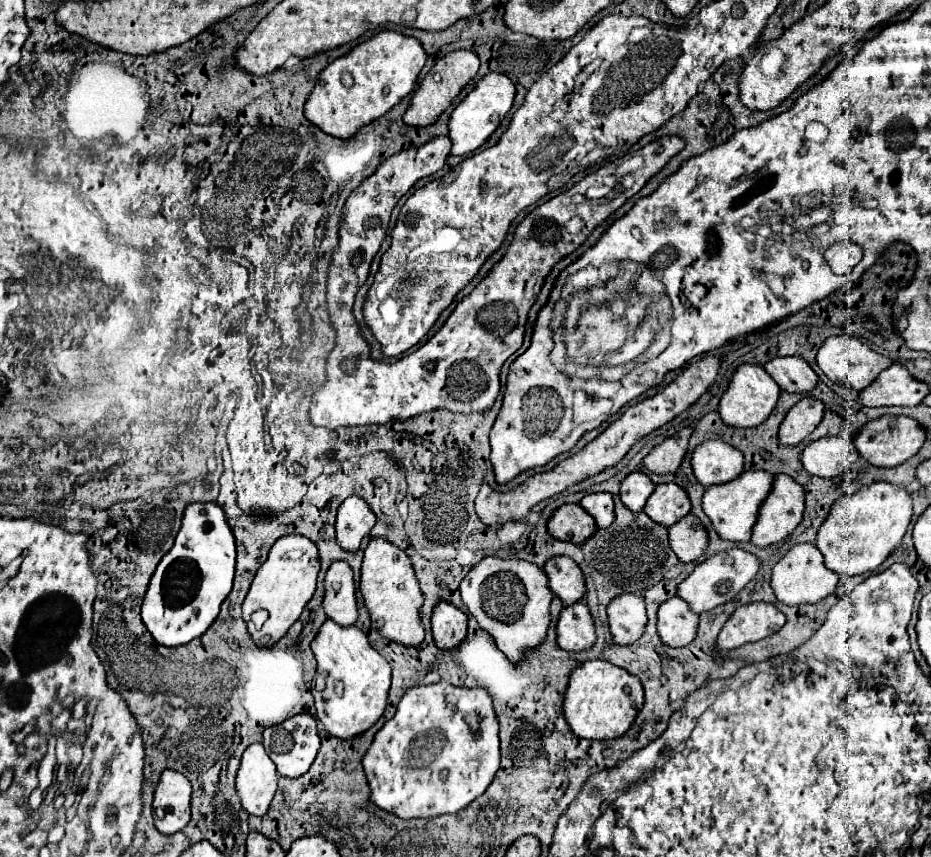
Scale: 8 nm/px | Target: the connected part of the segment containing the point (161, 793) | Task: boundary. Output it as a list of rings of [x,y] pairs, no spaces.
[[[165,770],[155,790],[153,810],[161,834],[183,830],[191,820],[191,782],[175,770]]]

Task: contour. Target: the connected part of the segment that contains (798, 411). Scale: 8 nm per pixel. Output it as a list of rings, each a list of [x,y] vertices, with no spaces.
[[[805,396],[799,400],[785,416],[785,420],[779,426],[779,440],[783,444],[795,446],[801,440],[805,440],[821,422],[825,412],[825,404],[813,396]]]

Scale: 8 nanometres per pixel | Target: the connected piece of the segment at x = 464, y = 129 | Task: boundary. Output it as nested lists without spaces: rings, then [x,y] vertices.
[[[497,72],[483,76],[477,82],[475,90],[469,92],[467,98],[451,114],[449,120],[449,138],[453,142],[451,154],[471,154],[477,148],[481,148],[489,140],[489,136],[497,130],[501,120],[507,116],[507,112],[513,106],[513,100],[515,100],[515,84],[511,82],[511,78]]]

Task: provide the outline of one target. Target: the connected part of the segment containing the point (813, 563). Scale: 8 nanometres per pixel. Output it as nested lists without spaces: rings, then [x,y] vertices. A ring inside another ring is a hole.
[[[797,544],[793,546],[771,570],[771,588],[779,602],[797,606],[797,604],[817,604],[829,594],[835,592],[839,576],[823,564],[823,556],[815,544]]]

